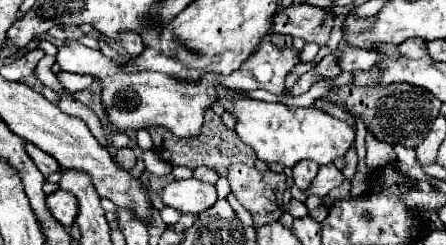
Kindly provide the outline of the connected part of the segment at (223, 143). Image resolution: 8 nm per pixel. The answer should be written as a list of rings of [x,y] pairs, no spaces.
[[[210,109],[210,113],[206,111],[204,115],[204,125],[202,125],[202,131],[198,137],[188,137],[188,139],[180,139],[176,137],[170,129],[166,127],[150,127],[148,129],[150,135],[152,135],[152,141],[154,141],[154,153],[170,163],[170,165],[186,165],[190,169],[198,167],[198,165],[208,165],[210,169],[214,169],[220,177],[226,177],[226,171],[232,163],[246,163],[246,165],[254,165],[256,163],[256,153],[250,145],[244,145],[236,131],[234,129],[228,129],[220,117]]]

